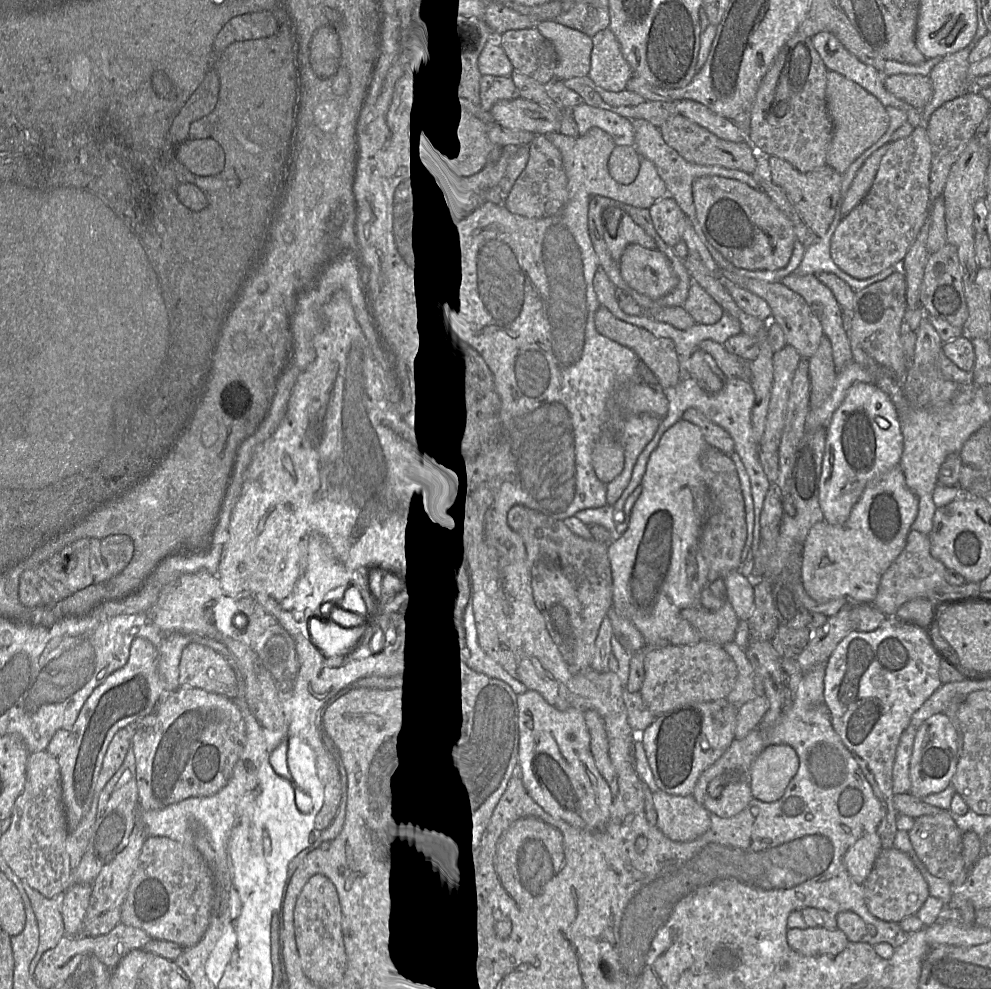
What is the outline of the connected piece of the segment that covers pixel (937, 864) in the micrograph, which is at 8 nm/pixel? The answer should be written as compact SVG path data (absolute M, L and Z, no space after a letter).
M947 811L915 818L908 835L917 857L930 874L947 881L952 887L962 884L969 872L965 870L962 856L963 833Z

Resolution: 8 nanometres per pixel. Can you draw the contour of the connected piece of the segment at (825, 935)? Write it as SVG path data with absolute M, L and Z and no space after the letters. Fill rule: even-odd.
M823 927L788 929L786 939L792 950L807 956L834 956L843 951L849 943L840 929Z

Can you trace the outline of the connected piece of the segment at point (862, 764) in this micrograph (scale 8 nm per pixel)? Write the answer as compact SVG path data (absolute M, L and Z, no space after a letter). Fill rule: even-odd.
M887 617L881 626L871 632L862 632L853 630L850 632L836 647L833 653L828 658L825 665L824 676L824 699L829 709L829 716L832 726L836 733L840 736L844 745L852 753L853 757L857 761L862 773L867 781L870 783L873 793L881 803L882 816L880 824L877 830L879 838L881 840L882 849L886 850L893 847L893 841L897 828L898 812L893 804L893 792L892 792L892 769L895 760L896 749L900 741L902 733L909 726L914 713L923 705L923 703L940 687L942 684L939 677L940 660L935 654L934 650L928 643L927 637L920 626L913 623L903 622L895 617Z

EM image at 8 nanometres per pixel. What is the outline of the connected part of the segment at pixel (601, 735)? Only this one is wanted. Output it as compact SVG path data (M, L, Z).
M593 709L584 711L590 737L590 750L597 770L609 786L613 797L618 792L618 777L608 752L608 739L601 716Z

